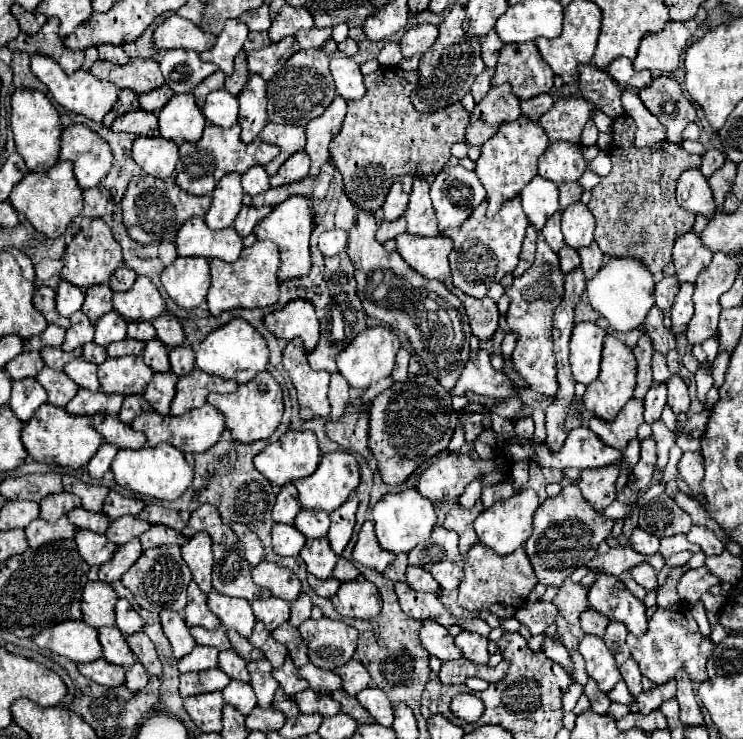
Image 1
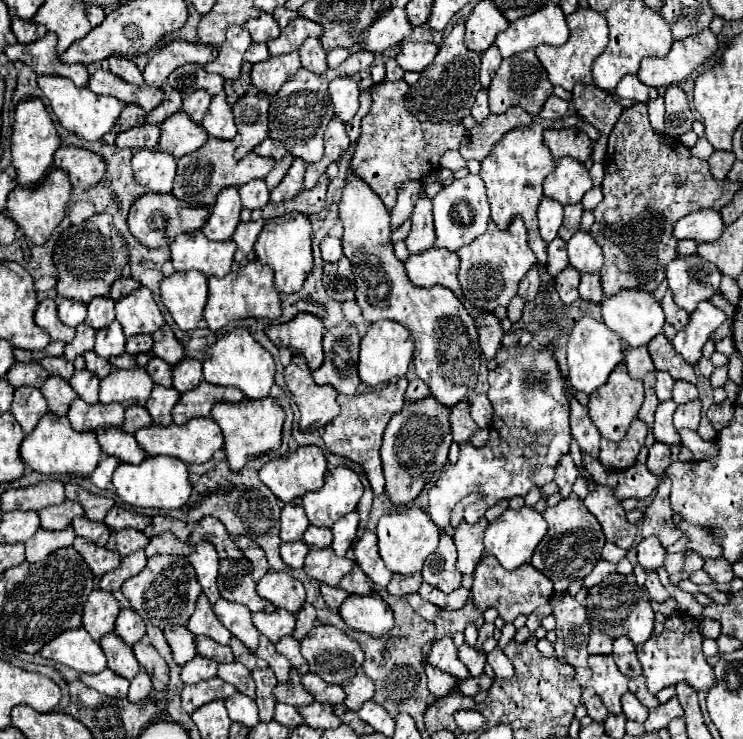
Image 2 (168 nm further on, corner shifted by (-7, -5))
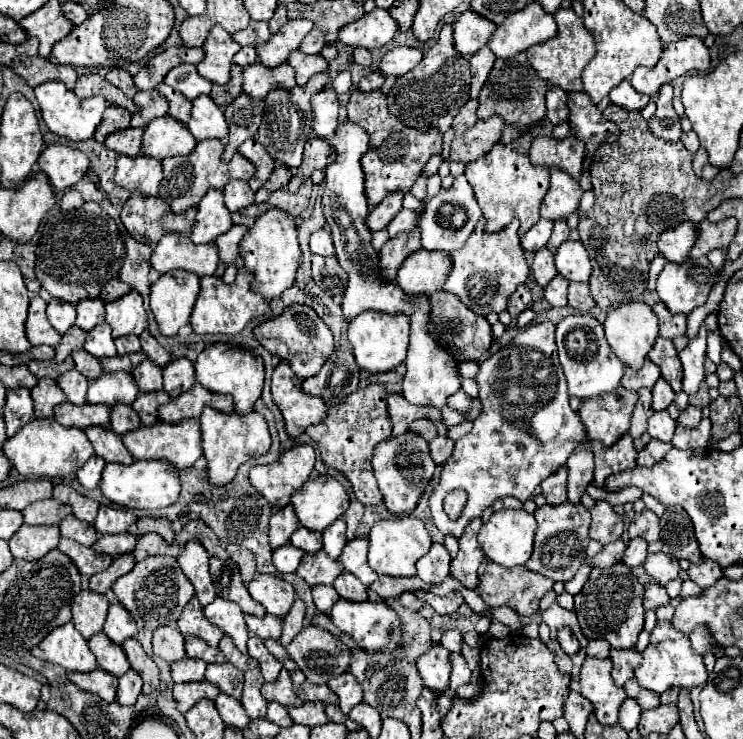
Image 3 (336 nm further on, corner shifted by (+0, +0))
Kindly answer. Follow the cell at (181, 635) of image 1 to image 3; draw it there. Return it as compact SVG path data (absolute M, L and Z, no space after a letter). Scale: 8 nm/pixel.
M161 626L161 630L153 632L153 652L169 664L185 658L183 634L173 626Z

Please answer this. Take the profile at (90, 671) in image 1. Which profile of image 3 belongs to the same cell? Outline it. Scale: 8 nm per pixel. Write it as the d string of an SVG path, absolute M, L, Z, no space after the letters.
M93 670L93 672L67 672L67 678L81 690L97 694L105 702L115 700L115 690L117 690L117 678L113 674L105 674L103 670Z

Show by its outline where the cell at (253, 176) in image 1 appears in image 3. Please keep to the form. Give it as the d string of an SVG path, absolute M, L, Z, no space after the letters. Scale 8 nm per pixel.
M233 180L223 188L223 196L225 196L225 206L229 212L239 212L247 206L253 204L255 192L247 186L247 182L243 180Z

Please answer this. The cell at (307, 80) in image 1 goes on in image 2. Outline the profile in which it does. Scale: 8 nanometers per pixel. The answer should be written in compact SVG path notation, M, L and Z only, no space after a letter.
M360 51L352 53L340 67L328 69L324 75L312 75L312 71L306 71L306 67L300 67L300 71L286 81L280 91L274 95L270 101L270 137L280 139L286 149L300 159L306 161L316 161L322 157L324 151L324 141L322 135L328 127L328 121L334 117L332 115L332 103L328 103L328 85L334 77L338 75L354 75L356 71L368 69L374 63L374 55L370 51Z

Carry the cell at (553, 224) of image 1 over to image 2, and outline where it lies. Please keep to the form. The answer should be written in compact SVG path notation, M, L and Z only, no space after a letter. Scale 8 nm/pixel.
M554 239L552 243L548 243L548 271L552 275L558 275L564 267L568 265L568 255L566 255L566 241L562 239Z

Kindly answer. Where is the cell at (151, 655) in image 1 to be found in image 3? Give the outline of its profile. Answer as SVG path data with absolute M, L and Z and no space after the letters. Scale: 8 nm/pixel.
M129 638L121 648L127 654L131 668L143 678L143 694L151 694L159 686L159 670L155 662L143 652L141 644L135 638Z

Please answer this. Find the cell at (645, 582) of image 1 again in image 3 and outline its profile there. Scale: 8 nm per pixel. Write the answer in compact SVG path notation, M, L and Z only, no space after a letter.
M653 582L653 584L645 586L645 600L643 600L645 610L655 610L655 608L667 606L667 604L669 604L669 596L661 584Z

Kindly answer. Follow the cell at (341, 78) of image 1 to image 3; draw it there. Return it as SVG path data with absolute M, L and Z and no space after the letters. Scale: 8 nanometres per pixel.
M321 90L311 98L313 108L313 134L317 138L331 138L337 128L339 102L335 90Z

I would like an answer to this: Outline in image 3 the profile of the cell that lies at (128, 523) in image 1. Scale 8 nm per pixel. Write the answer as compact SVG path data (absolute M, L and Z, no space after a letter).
M127 532L125 534L117 534L117 536L105 534L105 536L97 538L97 542L93 544L93 550L101 552L101 554L109 554L111 558L115 558L115 556L133 552L135 544L137 544L137 538L131 536L131 534L127 534Z

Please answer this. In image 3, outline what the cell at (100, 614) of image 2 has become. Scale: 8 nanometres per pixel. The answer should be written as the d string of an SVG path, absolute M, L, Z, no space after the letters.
M83 590L73 600L73 624L81 632L85 640L89 640L93 634L101 632L105 616L107 616L107 598L101 594L95 594L91 590Z

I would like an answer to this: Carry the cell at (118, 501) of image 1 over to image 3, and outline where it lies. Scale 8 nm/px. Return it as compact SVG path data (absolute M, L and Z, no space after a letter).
M99 506L93 528L97 530L97 534L123 534L129 530L131 524L135 524L135 520L137 518L133 516L131 510Z

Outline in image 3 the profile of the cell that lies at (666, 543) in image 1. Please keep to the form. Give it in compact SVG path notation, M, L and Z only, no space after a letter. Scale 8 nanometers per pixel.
M655 552L655 554L647 554L645 560L645 574L651 576L657 584L665 586L667 582L675 580L679 574L679 562L663 552Z

